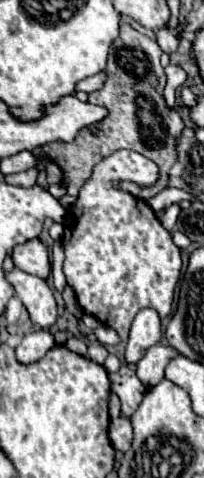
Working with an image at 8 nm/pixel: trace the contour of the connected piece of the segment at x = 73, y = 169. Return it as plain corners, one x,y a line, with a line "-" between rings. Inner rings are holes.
126,22
120,24
120,36
114,40
108,56
106,82
100,90
88,94
88,102
108,108
108,116
100,120
100,124
84,128
84,132
80,132
80,136
76,136
74,142
56,142
54,146
48,146
48,150
56,150
54,156
62,156
62,184
66,186
66,192
70,196
78,196
78,190
84,184
84,180
90,178
94,164
98,164
102,158
110,156
120,148
140,152
142,156
156,162
162,172
162,178
156,182
156,186
140,188
140,192
136,192
138,198
148,200
168,186
168,170
178,160
176,140
184,130
184,122
174,108
166,106
166,74
160,66
160,54
162,50
154,40
136,32

